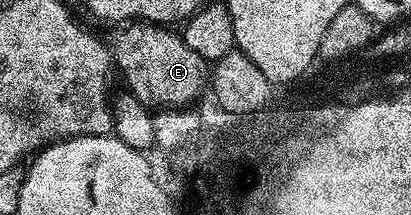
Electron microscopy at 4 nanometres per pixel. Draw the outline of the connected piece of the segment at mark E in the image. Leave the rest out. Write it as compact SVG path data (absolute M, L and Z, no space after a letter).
M135 21L124 31L119 31L115 35L115 40L110 40L109 46L113 56L114 66L117 71L123 74L123 79L127 82L126 90L137 97L143 106L148 109L155 107L169 107L168 109L183 109L188 106L190 99L198 97L209 83L209 63L208 60L201 58L189 45L185 45L182 34L175 35L170 26L156 25L146 21Z

